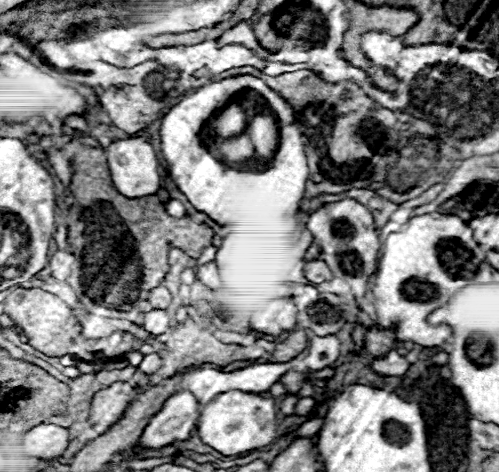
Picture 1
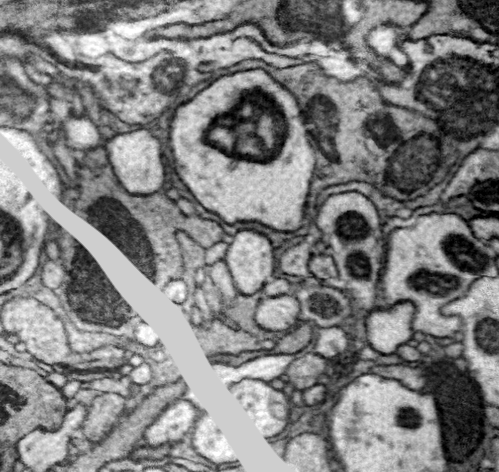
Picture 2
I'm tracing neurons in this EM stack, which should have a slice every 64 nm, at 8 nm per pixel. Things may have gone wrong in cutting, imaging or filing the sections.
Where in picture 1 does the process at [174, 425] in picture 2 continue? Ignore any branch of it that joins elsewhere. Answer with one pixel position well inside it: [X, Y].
[174, 423]

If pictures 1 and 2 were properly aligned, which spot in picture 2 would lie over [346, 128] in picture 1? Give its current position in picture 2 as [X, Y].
[355, 120]

